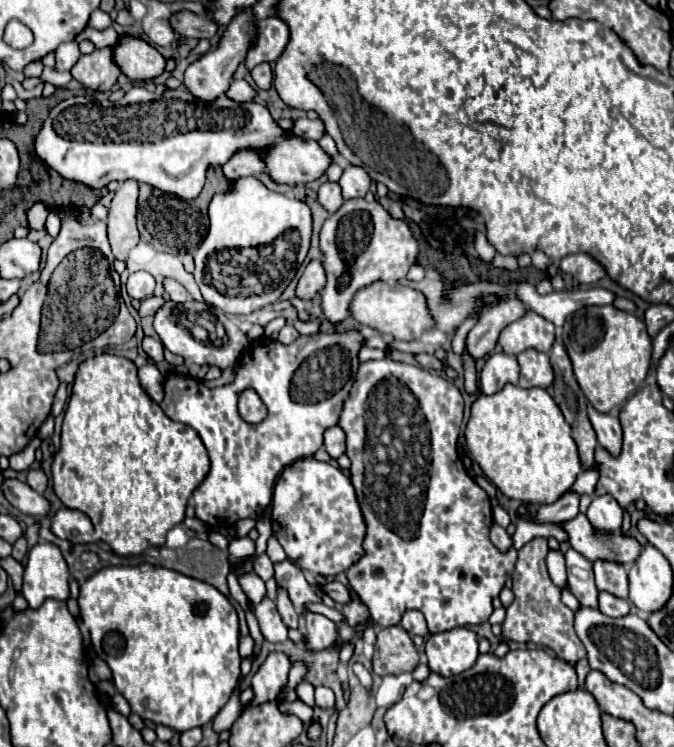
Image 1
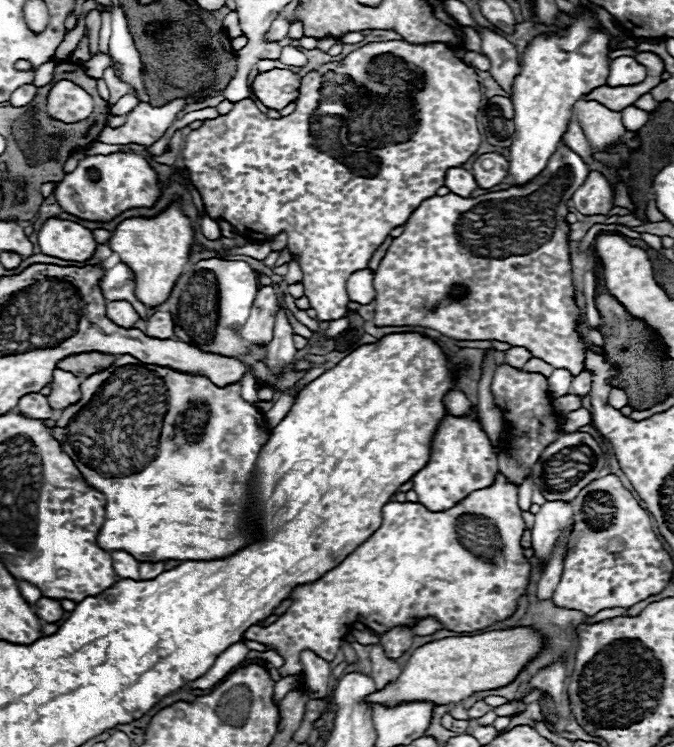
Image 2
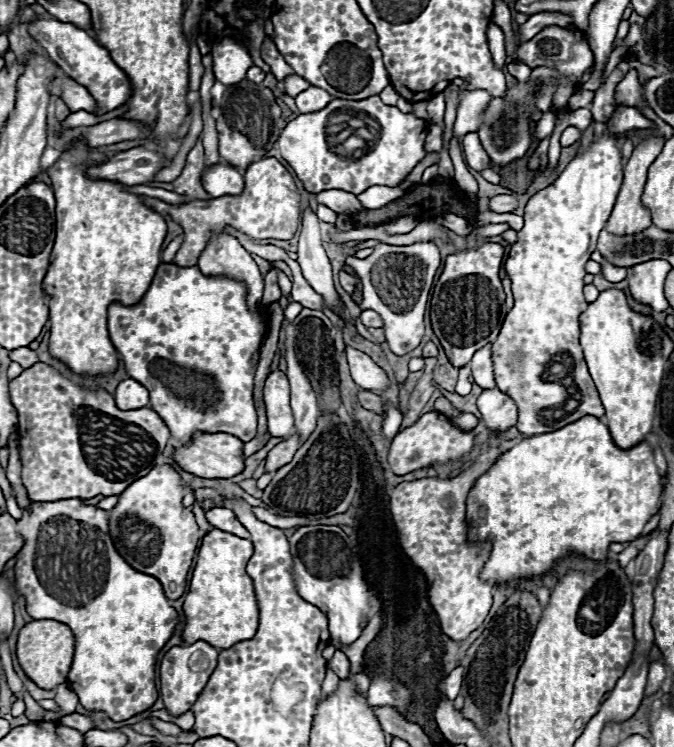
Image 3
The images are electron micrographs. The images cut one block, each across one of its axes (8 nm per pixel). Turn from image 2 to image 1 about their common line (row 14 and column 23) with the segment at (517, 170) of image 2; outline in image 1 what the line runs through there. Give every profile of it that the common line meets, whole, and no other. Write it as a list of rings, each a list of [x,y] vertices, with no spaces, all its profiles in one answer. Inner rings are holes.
[[[38,542],[28,552],[22,594],[30,608],[40,608],[46,598],[68,600],[68,566],[60,548],[52,542]]]

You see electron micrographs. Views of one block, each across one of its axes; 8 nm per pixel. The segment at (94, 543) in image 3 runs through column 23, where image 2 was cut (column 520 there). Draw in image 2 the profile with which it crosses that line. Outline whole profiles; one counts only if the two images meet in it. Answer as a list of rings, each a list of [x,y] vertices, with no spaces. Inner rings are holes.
[[[500,472],[492,486],[472,492],[466,500],[446,512],[430,512],[420,502],[388,502],[382,512],[382,526],[362,542],[358,550],[348,554],[342,564],[326,572],[320,580],[298,586],[290,596],[294,602],[286,614],[268,627],[251,626],[246,632],[246,640],[274,648],[284,658],[284,666],[278,668],[284,678],[304,676],[304,666],[300,662],[300,654],[304,650],[332,662],[338,648],[344,644],[346,634],[358,620],[378,634],[386,628],[410,624],[414,618],[424,616],[438,618],[444,628],[454,632],[482,630],[508,618],[516,610],[516,600],[526,592],[532,566],[520,548],[522,530],[524,520],[520,518],[518,508],[518,488]]]

